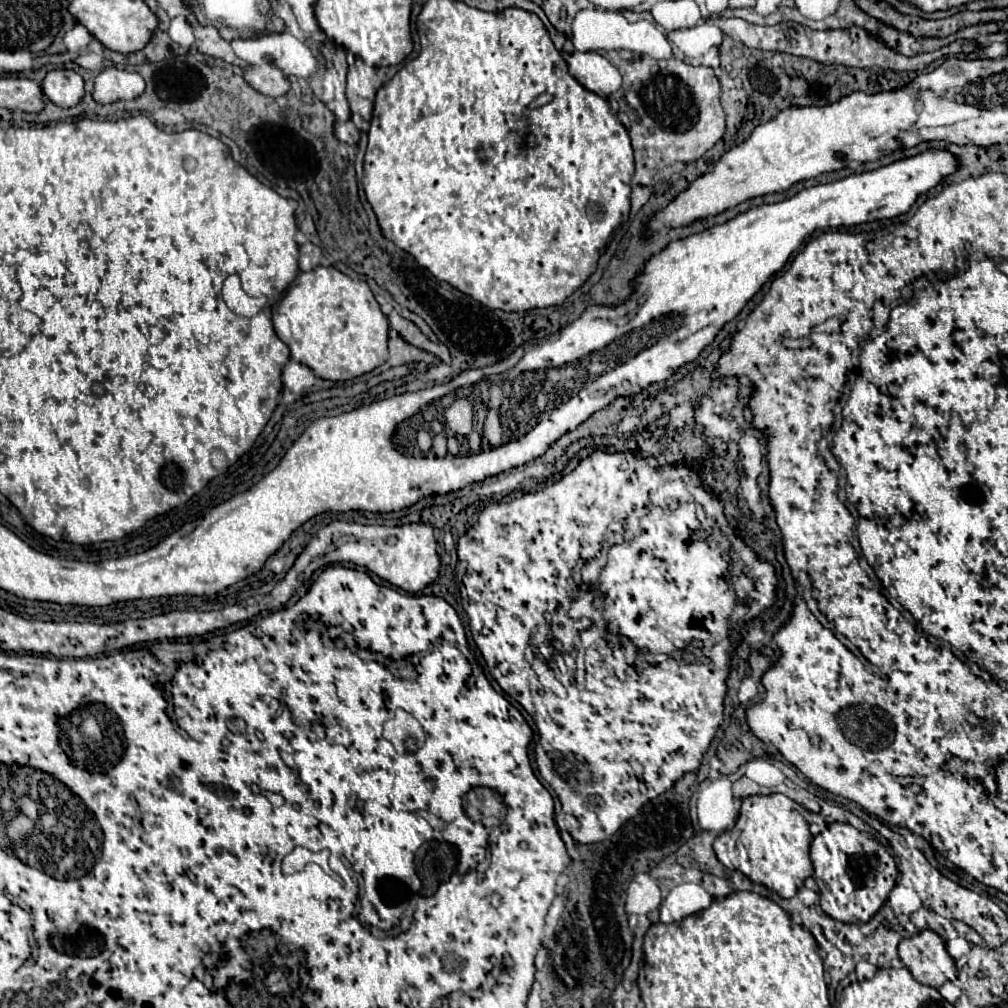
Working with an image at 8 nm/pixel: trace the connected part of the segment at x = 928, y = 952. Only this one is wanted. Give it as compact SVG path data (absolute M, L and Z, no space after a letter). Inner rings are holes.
M932 930L902 940L898 956L920 984L940 988L944 982L956 980L954 960L948 956L944 940Z

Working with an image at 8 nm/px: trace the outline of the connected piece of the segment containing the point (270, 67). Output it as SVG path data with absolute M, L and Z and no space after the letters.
M274 64L248 66L248 68L244 68L244 78L252 88L256 88L258 92L272 96L272 98L280 98L290 90L288 78Z

